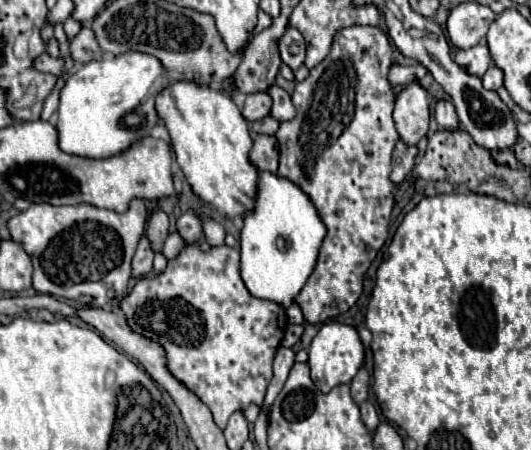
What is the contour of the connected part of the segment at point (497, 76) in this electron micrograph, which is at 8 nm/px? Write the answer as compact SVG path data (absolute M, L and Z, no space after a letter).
M491 65L489 69L487 69L487 73L483 75L483 87L485 89L499 89L503 85L503 71L499 69L499 67L495 67L495 65Z

